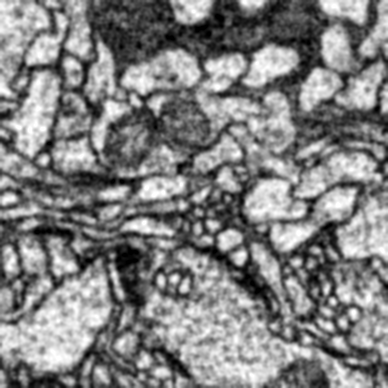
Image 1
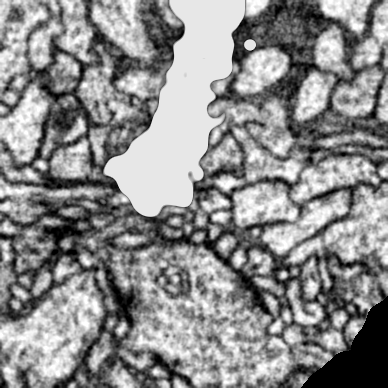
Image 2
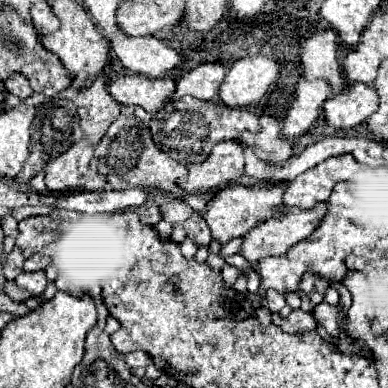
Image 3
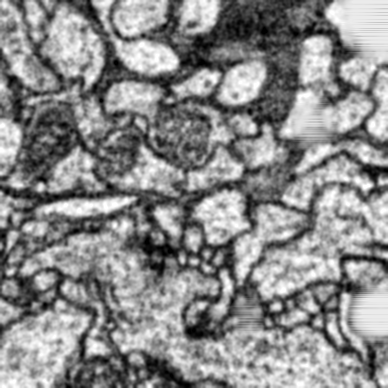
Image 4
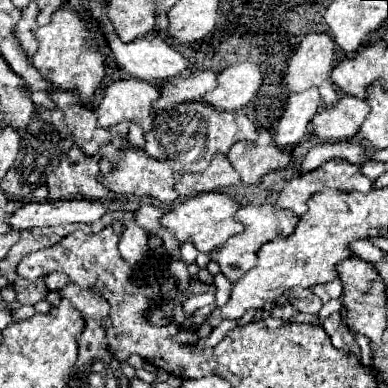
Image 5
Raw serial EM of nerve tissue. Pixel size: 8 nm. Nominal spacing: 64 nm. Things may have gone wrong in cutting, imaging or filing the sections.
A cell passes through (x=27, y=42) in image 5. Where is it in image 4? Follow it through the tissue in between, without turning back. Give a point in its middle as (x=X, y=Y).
(x=34, y=15)

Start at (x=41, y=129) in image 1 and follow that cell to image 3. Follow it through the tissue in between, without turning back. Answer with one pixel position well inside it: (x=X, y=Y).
(x=5, y=139)

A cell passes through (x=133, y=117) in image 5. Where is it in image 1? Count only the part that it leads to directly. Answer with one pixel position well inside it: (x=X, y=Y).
(x=172, y=69)

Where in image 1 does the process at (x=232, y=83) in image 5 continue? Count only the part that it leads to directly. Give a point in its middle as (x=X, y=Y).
(x=272, y=62)

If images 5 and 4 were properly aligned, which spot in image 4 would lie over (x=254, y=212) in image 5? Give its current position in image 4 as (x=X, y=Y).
(x=254, y=212)

